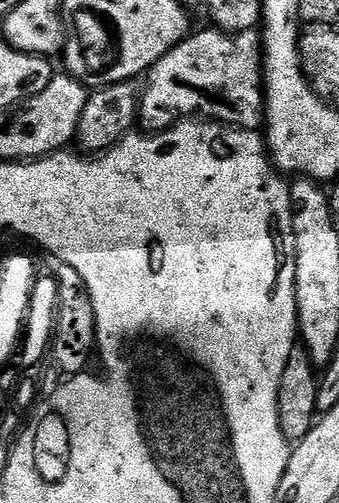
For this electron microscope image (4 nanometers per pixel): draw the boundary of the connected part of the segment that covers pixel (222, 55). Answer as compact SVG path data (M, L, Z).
M216 27L208 28L202 33L194 32L186 37L171 51L167 51L167 55L163 55L163 59L156 61L152 69L149 70L147 74L149 86L144 86L141 94L139 114L140 124L149 133L161 133L165 129L173 128L179 121L190 119L204 119L250 131L260 130L266 124L262 34L257 31L222 33Z

